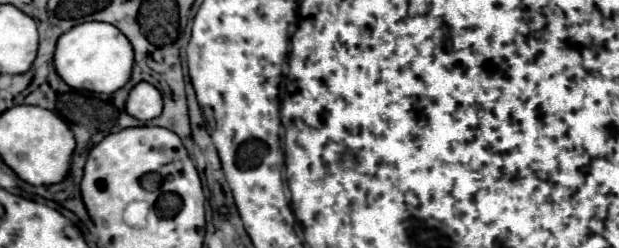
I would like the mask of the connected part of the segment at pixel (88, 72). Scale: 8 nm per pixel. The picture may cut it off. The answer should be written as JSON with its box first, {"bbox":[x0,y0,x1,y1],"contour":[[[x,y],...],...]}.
{"bbox":[54,22,134,94],"contour":[[[84,22],[58,38],[54,50],[54,68],[58,76],[74,90],[112,94],[122,88],[130,78],[134,52],[122,32],[106,22]]]}

